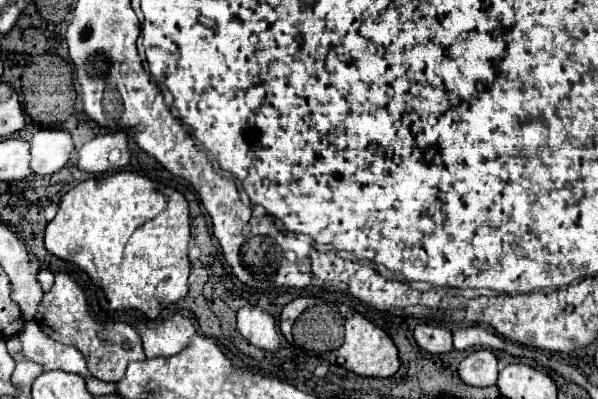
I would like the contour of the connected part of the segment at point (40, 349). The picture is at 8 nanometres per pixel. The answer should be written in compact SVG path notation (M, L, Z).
M26 322L20 340L24 356L32 362L42 364L44 370L62 370L90 378L84 356L74 346L64 346L56 340L50 340L36 322Z

